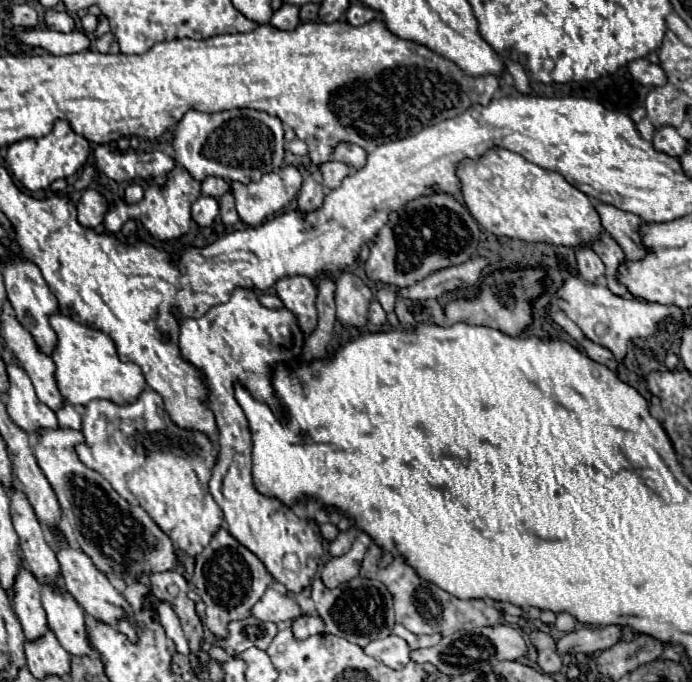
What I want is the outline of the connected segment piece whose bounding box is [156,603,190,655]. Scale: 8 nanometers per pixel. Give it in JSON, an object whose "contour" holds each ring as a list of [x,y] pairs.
{"contour":[[[160,603],[160,605],[156,607],[156,611],[158,611],[158,615],[160,615],[160,623],[162,623],[162,627],[166,629],[166,635],[176,643],[178,653],[182,653],[182,655],[190,655],[188,641],[186,641],[182,629],[180,629],[178,615],[172,611],[172,607],[166,605],[166,603]]]}

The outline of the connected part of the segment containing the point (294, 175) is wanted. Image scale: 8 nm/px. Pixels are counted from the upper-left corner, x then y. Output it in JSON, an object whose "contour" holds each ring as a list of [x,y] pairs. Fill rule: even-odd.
{"contour":[[[286,165],[278,171],[266,173],[260,181],[252,181],[250,185],[230,183],[240,219],[248,225],[260,225],[266,217],[276,215],[296,199],[302,181],[302,171],[294,165]]]}

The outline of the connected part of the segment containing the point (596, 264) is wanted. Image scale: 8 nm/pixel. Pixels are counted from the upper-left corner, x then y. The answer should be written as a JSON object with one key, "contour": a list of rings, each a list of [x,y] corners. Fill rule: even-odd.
{"contour":[[[576,247],[576,263],[586,283],[596,283],[606,271],[602,259],[590,247]]]}

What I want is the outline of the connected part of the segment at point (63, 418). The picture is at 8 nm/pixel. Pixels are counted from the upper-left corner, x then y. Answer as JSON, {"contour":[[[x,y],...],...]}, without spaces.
{"contour":[[[62,403],[62,407],[56,411],[56,417],[58,417],[58,425],[60,427],[68,427],[68,429],[80,429],[82,425],[82,419],[80,419],[80,413],[74,409],[72,403]]]}

